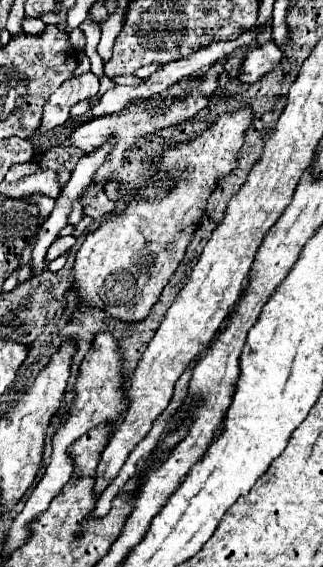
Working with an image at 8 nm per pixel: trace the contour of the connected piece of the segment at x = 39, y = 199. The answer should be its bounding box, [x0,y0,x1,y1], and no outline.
[28,195,54,219]

